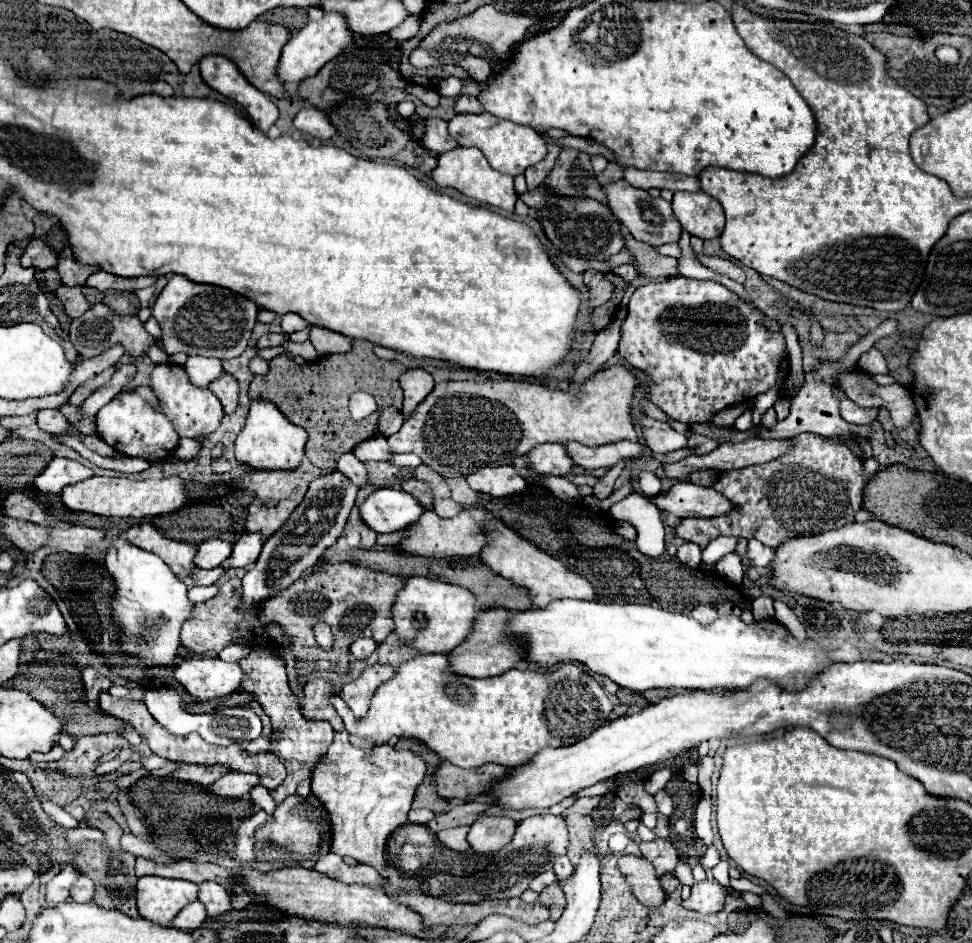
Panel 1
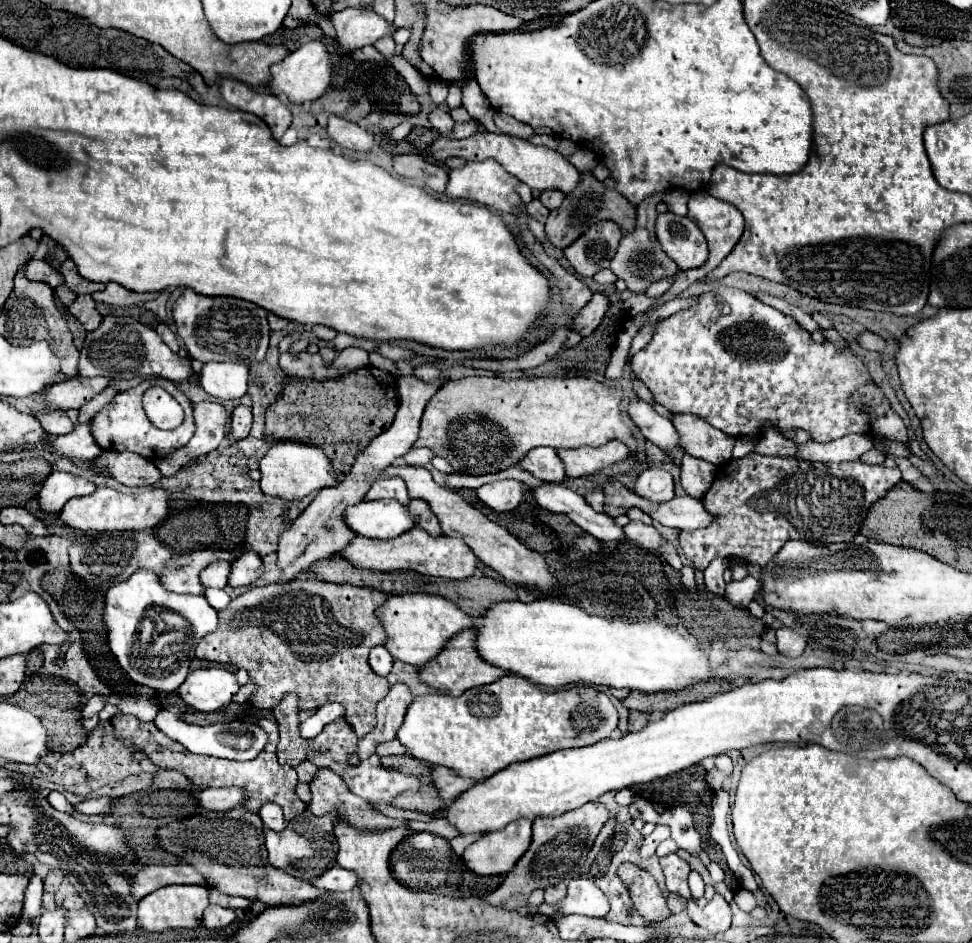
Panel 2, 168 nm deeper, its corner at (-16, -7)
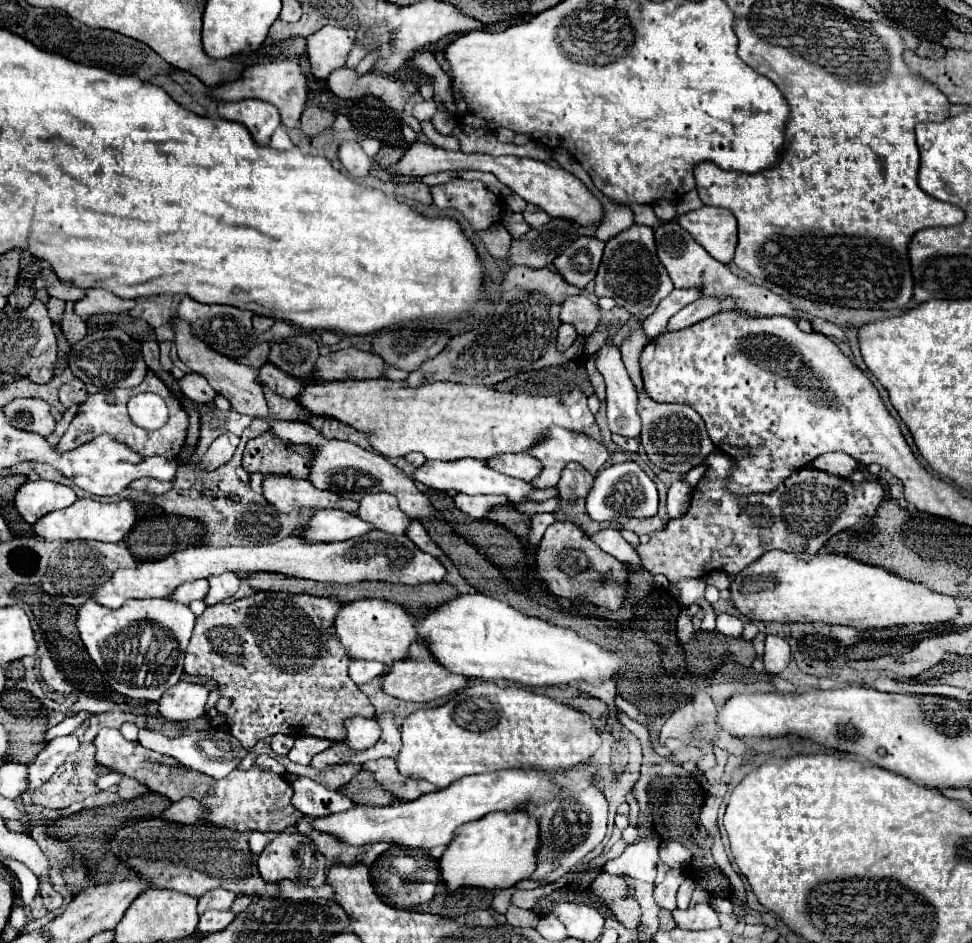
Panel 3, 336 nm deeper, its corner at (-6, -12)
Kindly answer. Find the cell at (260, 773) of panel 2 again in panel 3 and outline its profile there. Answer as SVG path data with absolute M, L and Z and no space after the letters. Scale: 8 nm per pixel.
M102 728L94 740L94 746L96 746L98 764L104 764L116 772L136 778L138 782L150 786L150 790L168 796L172 802L192 796L192 798L202 800L204 804L210 804L214 812L208 816L208 820L216 826L230 826L240 832L262 830L262 832L278 834L278 832L284 832L286 828L296 826L296 820L300 820L302 816L290 804L290 796L292 796L290 782L280 774L258 768L256 764L248 770L236 768L226 778L216 780L202 772L182 766L172 756L152 752L144 748L140 742L126 740L118 728Z

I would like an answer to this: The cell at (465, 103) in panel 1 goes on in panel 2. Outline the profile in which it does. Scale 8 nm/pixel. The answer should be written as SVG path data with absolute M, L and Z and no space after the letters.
M456 123L452 129L452 139L466 139L476 133L474 129L476 129L476 123Z

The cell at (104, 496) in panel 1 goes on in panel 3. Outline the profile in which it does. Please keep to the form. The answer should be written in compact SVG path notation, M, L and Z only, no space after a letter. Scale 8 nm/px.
M80 498L72 506L64 510L54 510L46 516L42 516L34 524L34 532L44 538L46 542L54 540L100 540L100 542L120 542L128 536L130 528L136 524L138 510L132 500L120 500L120 502L96 502L90 498Z

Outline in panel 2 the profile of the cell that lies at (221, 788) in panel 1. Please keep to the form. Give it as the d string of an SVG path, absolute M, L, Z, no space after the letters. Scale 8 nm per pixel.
M224 787L224 789L204 789L198 793L198 803L206 811L230 811L244 803L246 793L236 787Z

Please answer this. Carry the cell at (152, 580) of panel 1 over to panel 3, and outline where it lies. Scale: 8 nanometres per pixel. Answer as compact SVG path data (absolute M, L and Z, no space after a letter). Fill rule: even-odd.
M88 600L78 610L78 632L80 638L96 662L108 684L136 700L160 700L164 690L180 680L184 666L184 652L196 624L194 612L176 600L126 600L118 610L100 606L94 600ZM132 652L156 652L154 660L136 664L138 658Z

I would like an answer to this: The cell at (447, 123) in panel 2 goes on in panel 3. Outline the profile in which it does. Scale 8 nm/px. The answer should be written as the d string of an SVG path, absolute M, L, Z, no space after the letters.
M424 100L424 102L420 102L420 104L414 106L412 116L414 116L418 122L428 122L428 120L432 120L434 112L436 112L436 104L434 104L432 100Z

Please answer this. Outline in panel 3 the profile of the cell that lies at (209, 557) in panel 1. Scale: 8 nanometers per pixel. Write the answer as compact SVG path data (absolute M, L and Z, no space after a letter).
M200 578L200 580L194 580L194 582L186 582L182 584L180 588L174 590L174 600L182 602L182 604L190 604L192 600L204 600L206 594L208 594L208 580L206 578Z

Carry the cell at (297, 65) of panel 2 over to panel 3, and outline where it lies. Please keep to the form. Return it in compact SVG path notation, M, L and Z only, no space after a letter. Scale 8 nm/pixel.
M284 58L284 60L276 60L270 64L256 64L256 66L248 66L242 72L242 78L236 82L228 82L222 84L218 88L214 88L210 92L214 98L218 100L244 100L244 98L258 98L264 102L270 102L278 108L280 116L282 116L282 124L286 128L296 128L300 114L304 110L306 98L308 98L308 82L306 76L302 72L300 60L298 58Z

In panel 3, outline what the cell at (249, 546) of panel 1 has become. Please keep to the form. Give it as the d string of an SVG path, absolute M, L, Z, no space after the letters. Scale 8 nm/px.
M224 572L224 574L218 574L218 576L210 576L208 582L210 582L210 592L204 598L204 602L208 606L212 606L212 604L218 604L218 602L224 602L226 598L232 598L238 592L242 580L234 572Z

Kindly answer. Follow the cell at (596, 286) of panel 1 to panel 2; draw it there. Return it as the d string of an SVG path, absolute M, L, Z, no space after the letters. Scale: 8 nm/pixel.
M594 293L592 301L576 315L572 321L572 331L578 331L582 337L588 337L602 321L604 313L608 309L608 299L602 293Z

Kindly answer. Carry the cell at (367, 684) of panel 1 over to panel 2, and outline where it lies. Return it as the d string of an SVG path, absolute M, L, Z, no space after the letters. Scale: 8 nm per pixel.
M398 683L398 685L390 687L388 695L376 707L378 725L374 727L372 733L358 739L358 757L360 759L368 759L370 755L374 755L376 747L380 743L396 739L396 731L400 729L400 723L404 721L404 715L408 711L410 703L412 703L412 693L406 685Z

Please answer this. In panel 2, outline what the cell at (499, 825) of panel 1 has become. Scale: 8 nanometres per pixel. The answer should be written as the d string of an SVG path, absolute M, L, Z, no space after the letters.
M516 819L500 831L484 833L462 853L464 865L476 875L504 875L530 847L532 821Z

